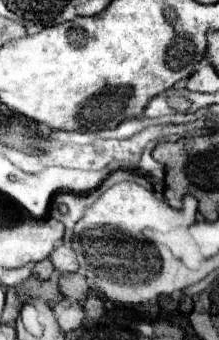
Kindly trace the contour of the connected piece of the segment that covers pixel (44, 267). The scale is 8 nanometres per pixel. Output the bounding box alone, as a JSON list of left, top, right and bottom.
[33,260,55,280]

